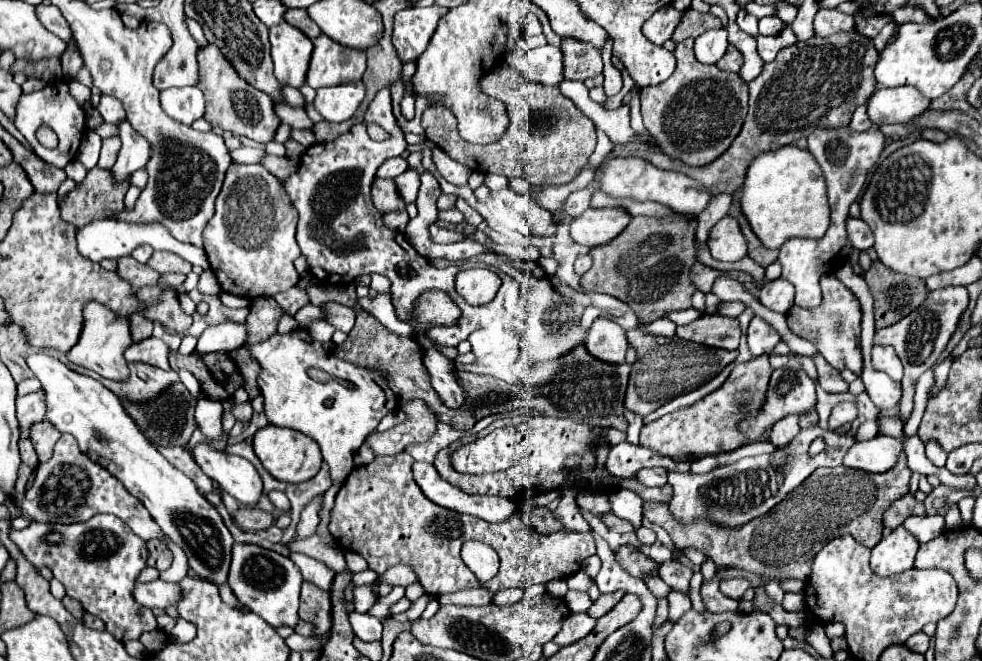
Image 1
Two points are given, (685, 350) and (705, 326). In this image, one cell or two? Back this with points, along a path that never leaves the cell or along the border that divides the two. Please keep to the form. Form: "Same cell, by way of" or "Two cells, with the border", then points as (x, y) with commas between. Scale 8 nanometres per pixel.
Two cells, with the border (676, 336), (680, 337), (680, 339), (683, 340), (693, 341), (694, 343), (704, 344), (710, 347), (722, 348), (727, 350), (738, 350)

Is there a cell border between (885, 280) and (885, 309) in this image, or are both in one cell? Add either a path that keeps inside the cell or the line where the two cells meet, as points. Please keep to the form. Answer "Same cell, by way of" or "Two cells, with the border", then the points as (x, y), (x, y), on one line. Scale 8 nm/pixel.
Same cell, by way of (884, 295)

